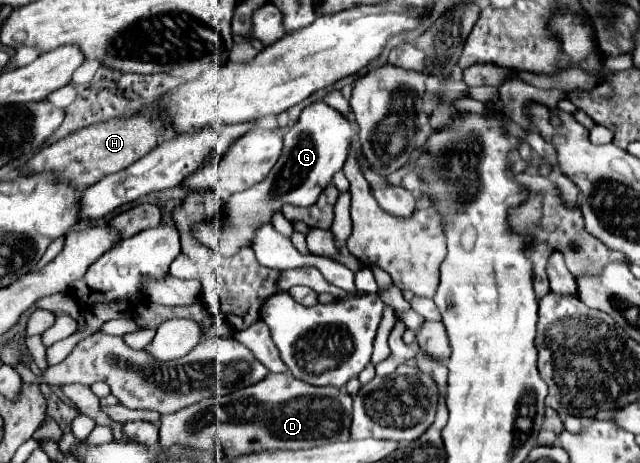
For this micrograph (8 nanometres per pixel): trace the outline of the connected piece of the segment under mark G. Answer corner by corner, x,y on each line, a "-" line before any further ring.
314,101
304,107
300,119
284,133
282,155
268,177
246,191
230,195
226,199
226,215
212,223
198,223
194,227
194,237
224,257
234,255
244,245
252,245
256,227
270,221
270,215
284,203
310,207
318,199
320,191
332,181
332,175
344,167
354,135
356,123
342,113
336,113
336,109
324,101

